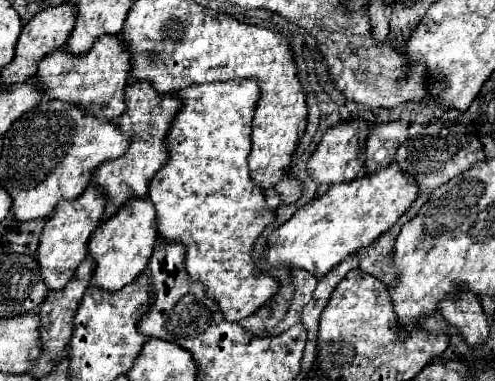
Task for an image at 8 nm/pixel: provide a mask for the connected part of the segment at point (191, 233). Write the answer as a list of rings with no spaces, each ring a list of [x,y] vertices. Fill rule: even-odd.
[[[229,80],[217,84],[193,84],[169,96],[177,96],[181,108],[165,136],[169,160],[149,182],[147,194],[157,212],[157,234],[165,244],[185,246],[185,272],[205,286],[205,294],[217,302],[225,320],[239,322],[265,304],[279,286],[273,278],[259,274],[259,270],[257,276],[253,276],[255,264],[251,260],[253,242],[263,228],[275,220],[275,214],[265,202],[263,190],[255,188],[247,168],[247,156],[251,150],[251,120],[255,102],[259,100],[259,88],[257,82]]]

